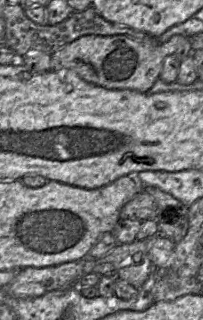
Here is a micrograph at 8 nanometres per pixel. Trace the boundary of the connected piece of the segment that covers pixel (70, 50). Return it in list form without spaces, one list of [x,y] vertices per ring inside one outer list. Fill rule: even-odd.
[[[86,35],[62,46],[51,55],[52,70],[74,70],[85,81],[106,89],[148,93],[160,78],[164,60],[175,54],[178,44],[185,37],[173,35],[167,42],[151,46],[128,35]]]

